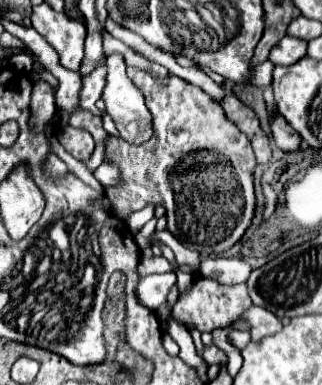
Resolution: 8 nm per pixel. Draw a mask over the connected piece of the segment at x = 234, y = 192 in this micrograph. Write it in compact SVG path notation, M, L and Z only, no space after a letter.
M128 67L128 77L144 93L154 119L154 135L148 143L130 145L124 139L110 137L102 127L102 119L90 111L76 111L68 119L68 125L90 131L94 141L108 141L106 159L118 163L124 181L120 187L104 189L114 213L128 219L128 213L140 211L148 203L164 203L168 231L178 241L202 257L228 251L240 241L254 217L252 171L256 159L248 137L224 117L222 109L200 87L172 73L158 79L136 67Z

